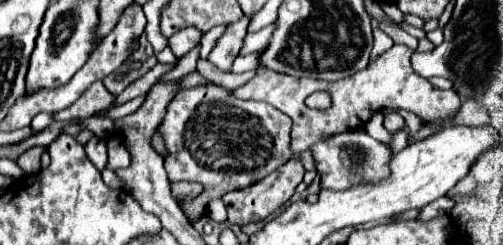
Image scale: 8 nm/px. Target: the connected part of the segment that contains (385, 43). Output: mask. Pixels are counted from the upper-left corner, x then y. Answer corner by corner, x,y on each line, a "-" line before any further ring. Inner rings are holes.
375,29
373,31
373,49
371,51
370,60
380,56
381,53
385,53
389,47
393,47
391,37
389,37
385,31

